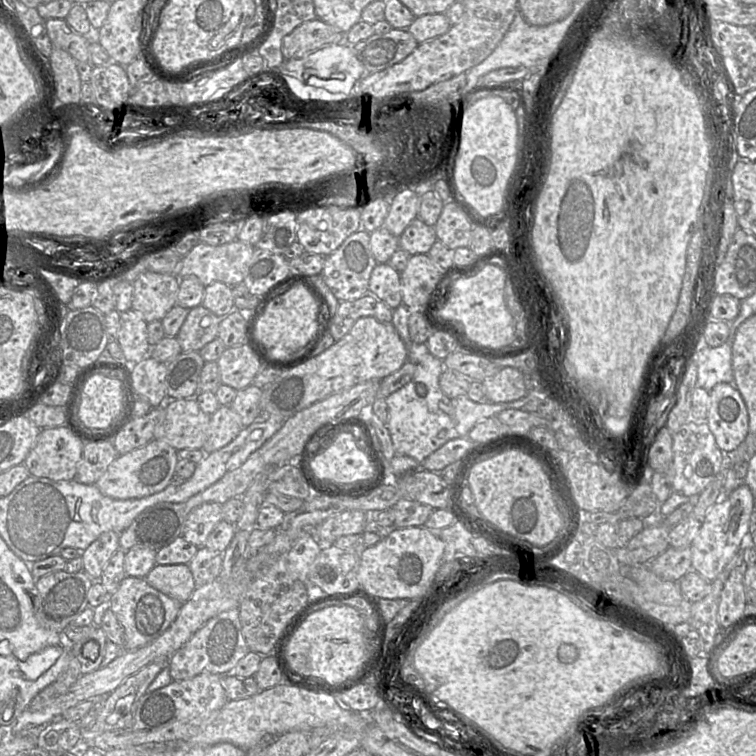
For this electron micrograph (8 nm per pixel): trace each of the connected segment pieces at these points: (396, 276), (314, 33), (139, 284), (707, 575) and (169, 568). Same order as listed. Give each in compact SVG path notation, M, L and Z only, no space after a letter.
M377 263L370 276L369 293L396 309L402 303L400 273L389 263Z
M315 18L302 23L283 39L282 53L285 60L299 59L325 45L344 41L344 35Z
M143 272L133 282L132 307L147 323L161 321L178 301L177 275Z
M739 485L728 496L717 501L702 519L698 534L692 541L692 570L707 580L714 580L744 543L749 532L754 497L749 487Z
M156 564L145 579L152 587L180 603L188 601L197 588L188 564Z

